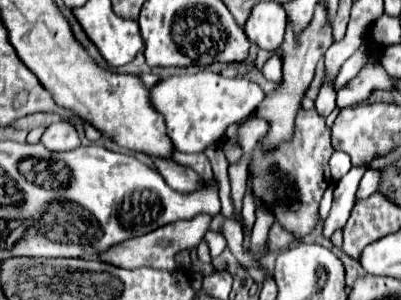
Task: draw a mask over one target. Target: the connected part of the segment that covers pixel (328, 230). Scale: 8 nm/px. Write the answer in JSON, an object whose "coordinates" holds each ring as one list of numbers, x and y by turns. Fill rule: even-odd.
{"coordinates":[[365,167,363,169,351,169,337,185,335,185,335,191,333,191,333,207,331,207,331,213,329,217,323,221,323,237,325,239,331,239,331,235,345,227,347,219,349,219,349,213,353,209,353,203,355,203,355,191,359,187,359,181,365,173]]}

